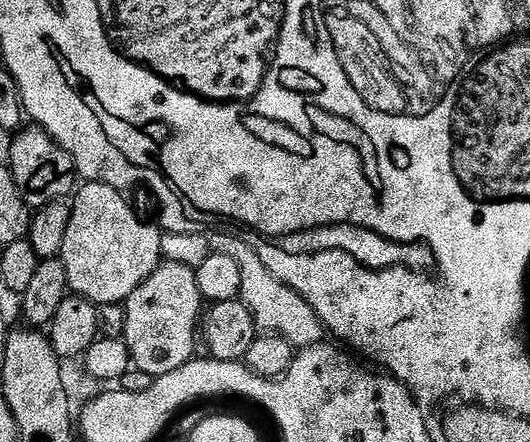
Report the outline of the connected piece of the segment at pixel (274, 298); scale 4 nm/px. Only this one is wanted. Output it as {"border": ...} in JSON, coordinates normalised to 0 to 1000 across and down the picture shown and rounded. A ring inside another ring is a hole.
{"border":[[[406,525],[400,529],[406,532],[398,538],[396,563],[409,575],[440,579],[440,588],[447,588],[447,597],[455,606],[455,661],[451,663],[451,674],[466,690],[470,706],[477,706],[477,724],[491,749],[530,762],[558,787],[589,783],[611,771],[613,740],[609,726],[598,715],[598,706],[591,706],[587,690],[562,661],[540,647],[530,633],[523,633],[523,624],[515,624],[515,615],[508,615],[508,606],[500,597],[492,597],[492,579],[485,579],[485,570],[460,538],[453,538],[449,529],[426,525]]]}

